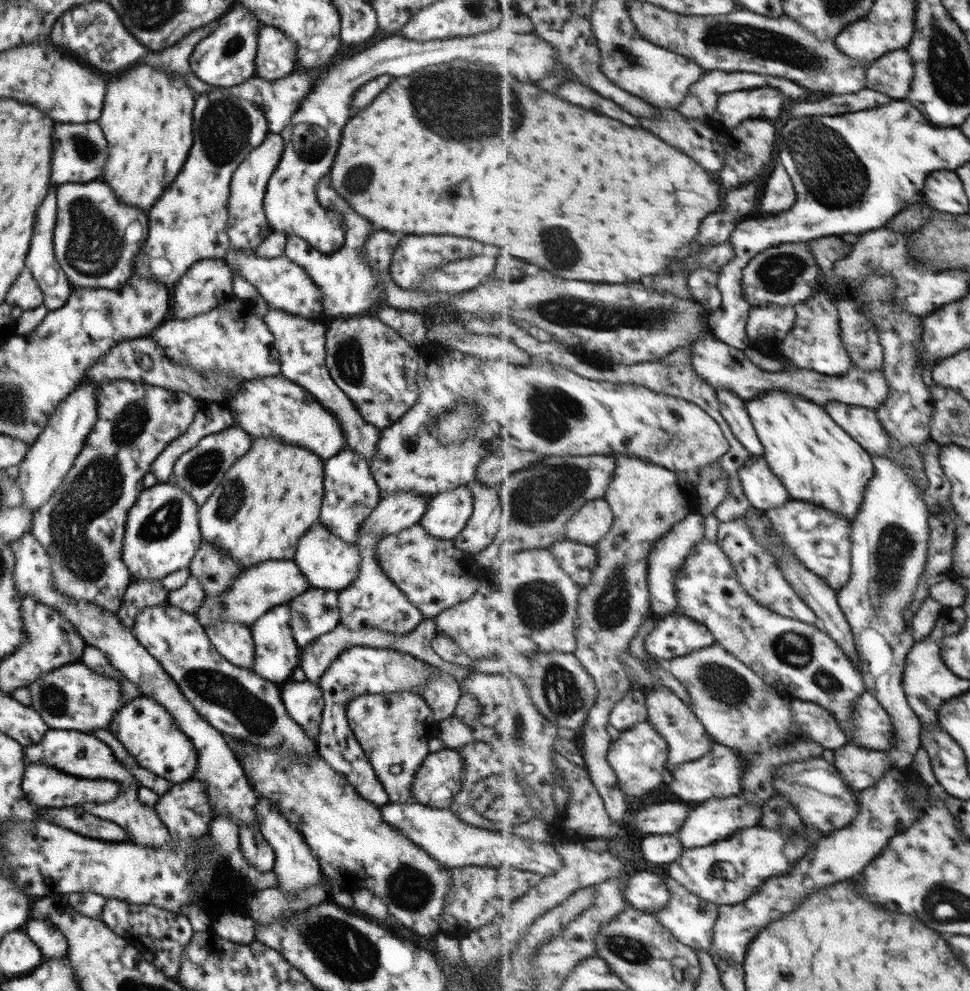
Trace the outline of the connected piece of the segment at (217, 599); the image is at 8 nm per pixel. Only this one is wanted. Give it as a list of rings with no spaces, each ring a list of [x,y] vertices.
[[[261,561],[246,567],[218,595],[204,595],[202,603],[194,612],[194,617],[202,627],[214,624],[216,620],[230,620],[249,627],[271,607],[288,603],[307,588],[310,588],[308,582],[293,561]]]

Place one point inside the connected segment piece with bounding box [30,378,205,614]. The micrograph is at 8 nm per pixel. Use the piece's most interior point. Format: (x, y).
(81, 526)

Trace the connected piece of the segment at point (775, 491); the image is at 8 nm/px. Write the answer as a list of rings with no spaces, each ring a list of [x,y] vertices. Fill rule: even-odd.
[[[750,457],[738,471],[744,492],[755,509],[764,512],[794,500],[764,457]]]

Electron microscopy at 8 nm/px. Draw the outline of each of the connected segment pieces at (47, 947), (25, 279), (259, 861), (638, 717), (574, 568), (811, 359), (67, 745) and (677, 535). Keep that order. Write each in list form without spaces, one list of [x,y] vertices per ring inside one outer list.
[[[29,919],[21,930],[35,943],[43,959],[59,959],[66,954],[65,938],[47,921]]]
[[[23,268],[13,281],[8,293],[4,296],[4,302],[12,307],[18,306],[22,310],[35,308],[42,303],[40,288],[27,268]]]
[[[241,826],[238,829],[239,848],[245,862],[257,872],[269,873],[274,863],[274,852],[265,842],[259,829]]]
[[[631,690],[613,707],[610,716],[610,724],[620,732],[647,720],[648,698],[639,690]]]
[[[565,540],[556,542],[548,548],[555,559],[564,567],[564,571],[582,586],[592,583],[595,570],[598,567],[599,552],[594,545],[583,542]]]
[[[818,290],[813,297],[795,307],[796,321],[792,332],[780,344],[782,354],[801,369],[814,370],[829,376],[847,374],[853,368],[852,358],[844,345],[840,311],[831,291]]]
[[[47,729],[37,744],[24,746],[22,757],[24,762],[31,764],[47,764],[59,772],[65,772],[77,778],[89,778],[89,780],[105,779],[116,781],[118,784],[137,783],[131,773],[115,758],[113,751],[104,742],[97,740],[89,732],[73,731],[71,729]]]
[[[693,511],[685,520],[678,522],[671,532],[658,540],[655,549],[649,553],[649,588],[652,594],[652,612],[656,618],[659,618],[659,614],[661,616],[672,615],[673,612],[680,610],[676,578],[678,578],[678,574],[686,562],[685,559],[705,538],[705,522],[703,520],[705,520],[703,515]]]

